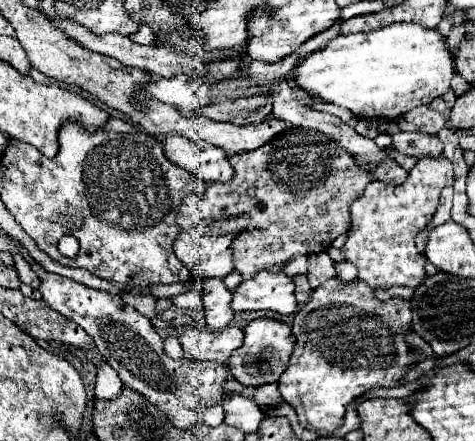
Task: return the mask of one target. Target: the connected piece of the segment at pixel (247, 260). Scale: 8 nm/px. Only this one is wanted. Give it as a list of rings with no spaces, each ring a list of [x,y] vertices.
[[[294,127],[290,133],[284,133],[278,137],[278,141],[256,149],[254,153],[238,153],[230,157],[230,163],[236,171],[230,185],[218,185],[218,183],[206,183],[204,195],[196,201],[196,195],[188,195],[176,215],[176,223],[182,229],[190,227],[210,227],[214,225],[214,219],[232,219],[242,213],[250,215],[250,223],[244,231],[238,233],[234,239],[234,269],[242,273],[244,279],[254,277],[258,271],[282,271],[282,265],[286,259],[290,259],[296,253],[312,255],[326,251],[332,241],[338,235],[344,235],[350,229],[350,205],[364,193],[366,185],[372,181],[372,177],[366,173],[366,169],[358,167],[350,153],[346,153],[338,143],[328,141],[326,135],[312,131],[312,129],[300,129]]]

